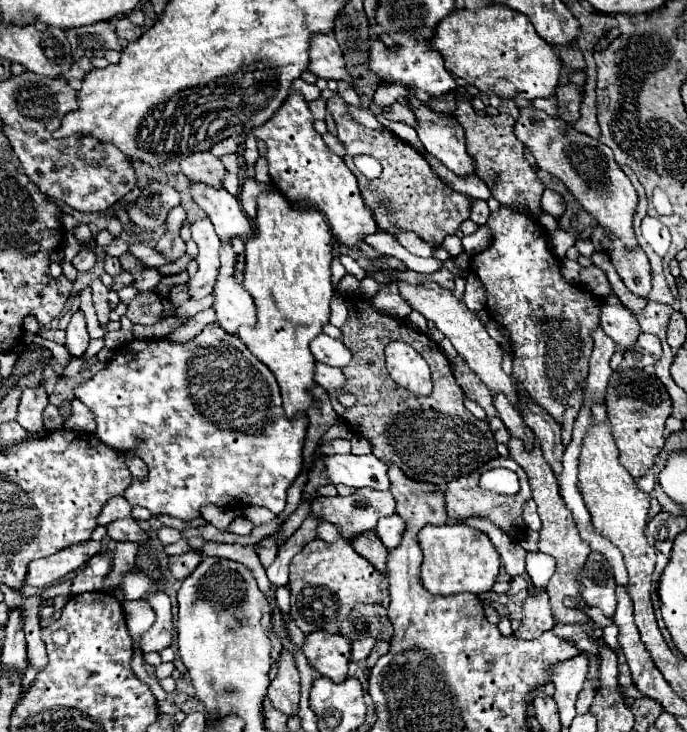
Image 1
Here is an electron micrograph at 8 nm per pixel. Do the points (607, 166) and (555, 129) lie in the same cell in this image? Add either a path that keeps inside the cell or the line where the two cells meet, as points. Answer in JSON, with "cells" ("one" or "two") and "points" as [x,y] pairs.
{"cells":"one","points":[[575,162]]}

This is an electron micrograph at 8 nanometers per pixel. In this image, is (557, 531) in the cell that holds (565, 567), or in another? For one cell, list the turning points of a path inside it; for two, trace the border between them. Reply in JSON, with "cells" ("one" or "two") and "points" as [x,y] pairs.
{"cells":"one","points":[[560,549]]}

